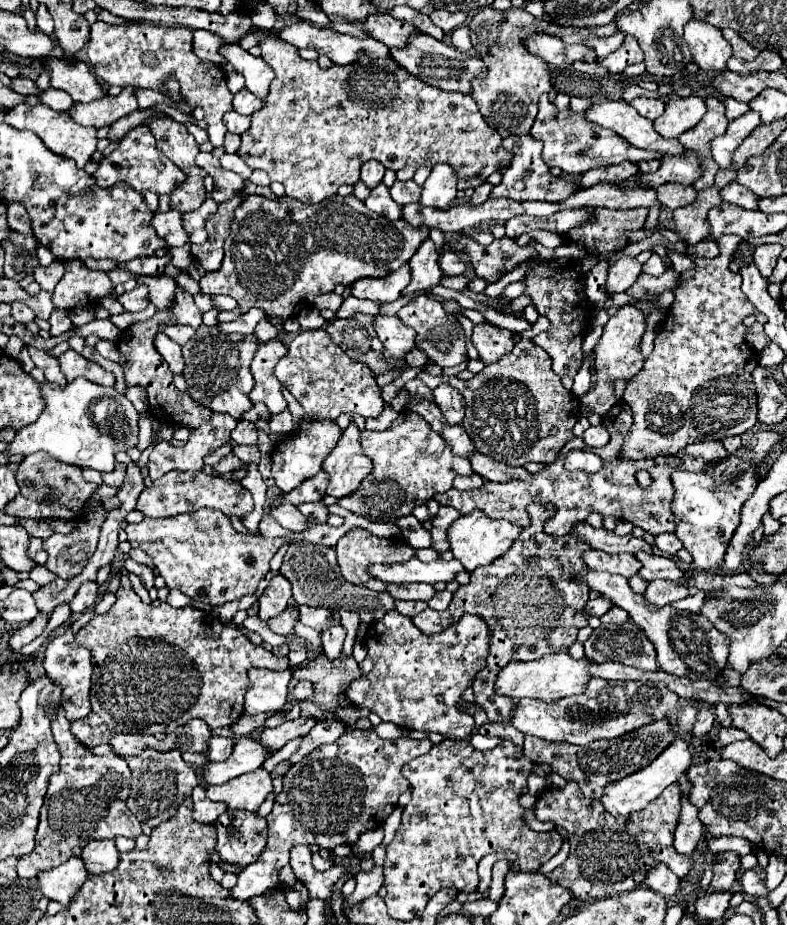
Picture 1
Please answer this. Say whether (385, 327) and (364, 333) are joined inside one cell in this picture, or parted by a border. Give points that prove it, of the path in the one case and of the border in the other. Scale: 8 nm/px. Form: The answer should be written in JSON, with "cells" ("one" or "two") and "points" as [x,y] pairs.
{"cells":"two","points":[[375,317],[374,330],[376,330],[376,334],[378,335],[378,338],[382,341],[383,344],[383,359],[386,359],[387,363],[404,362]]}

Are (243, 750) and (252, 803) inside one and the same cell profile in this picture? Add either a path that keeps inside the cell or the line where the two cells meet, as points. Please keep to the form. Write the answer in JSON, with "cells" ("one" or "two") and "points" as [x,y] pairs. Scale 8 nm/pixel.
{"cells":"two","points":[[207,784],[225,784],[226,782],[229,782],[230,780],[233,780],[234,778],[241,776],[242,774],[258,771],[258,768],[263,767]]}

